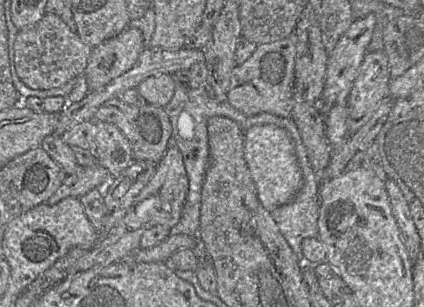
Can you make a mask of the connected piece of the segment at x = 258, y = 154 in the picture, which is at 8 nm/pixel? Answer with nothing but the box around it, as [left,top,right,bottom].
[244,124,302,212]

